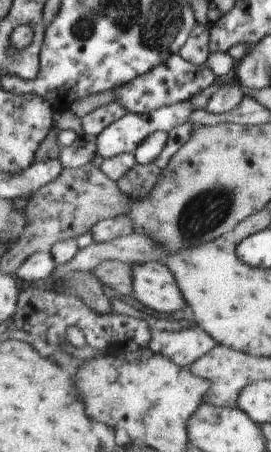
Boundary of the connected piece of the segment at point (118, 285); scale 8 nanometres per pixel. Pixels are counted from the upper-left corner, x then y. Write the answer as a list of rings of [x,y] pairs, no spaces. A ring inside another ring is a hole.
[[[118,260],[103,261],[93,270],[100,282],[109,286],[119,295],[134,294],[133,265]]]

